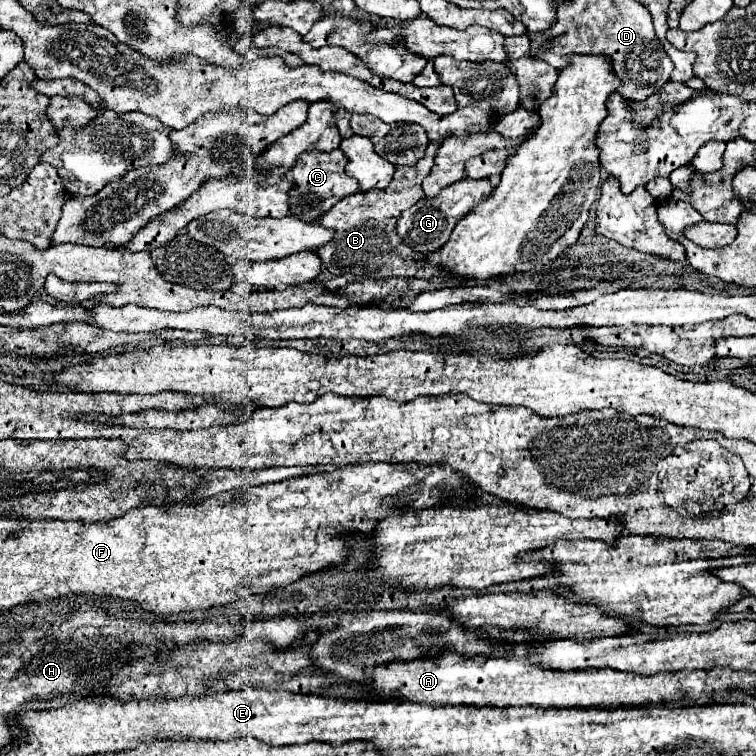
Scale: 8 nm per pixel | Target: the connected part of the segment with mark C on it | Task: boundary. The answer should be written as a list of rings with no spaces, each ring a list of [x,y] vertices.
[[[331,150],[325,154],[301,154],[301,158],[297,158],[297,164],[291,170],[295,180],[293,192],[289,192],[291,216],[297,216],[307,222],[317,222],[317,218],[329,208],[333,208],[341,198],[359,192],[357,180],[345,174],[345,164],[347,158],[341,154],[341,150]]]

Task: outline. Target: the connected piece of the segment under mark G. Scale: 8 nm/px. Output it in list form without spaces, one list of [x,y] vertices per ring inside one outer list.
[[[463,178],[459,182],[453,182],[447,188],[443,188],[435,198],[423,198],[415,206],[405,210],[405,214],[401,214],[401,220],[397,220],[397,234],[415,252],[429,254],[429,252],[437,250],[439,246],[443,246],[449,240],[449,234],[457,226],[457,222],[465,214],[469,214],[477,204],[481,204],[485,198],[489,198],[491,192],[493,192],[493,188],[487,180]]]

